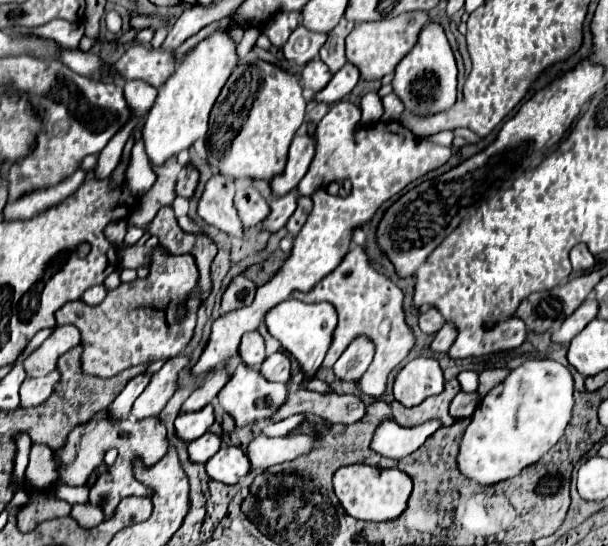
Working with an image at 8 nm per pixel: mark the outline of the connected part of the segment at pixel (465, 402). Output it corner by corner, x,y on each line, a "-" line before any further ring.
460,391
453,402
451,402
451,416
453,418
466,418
472,416
477,405
480,402
477,392
466,393

